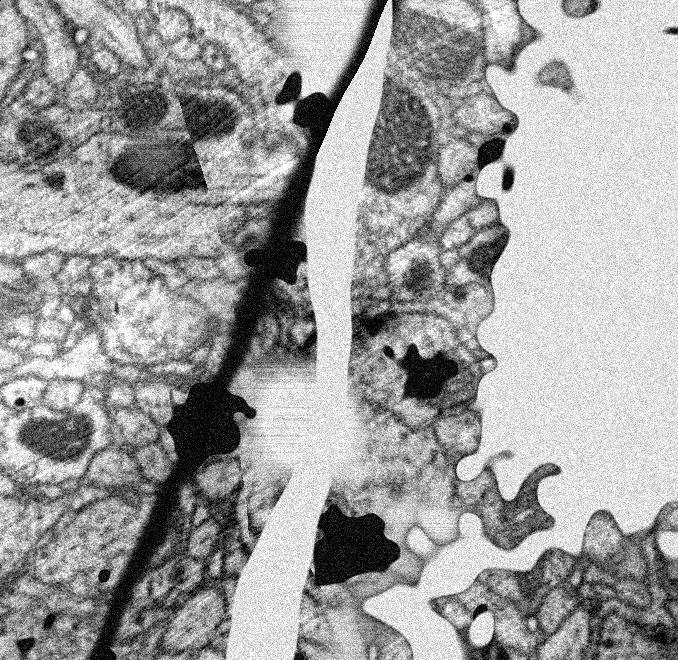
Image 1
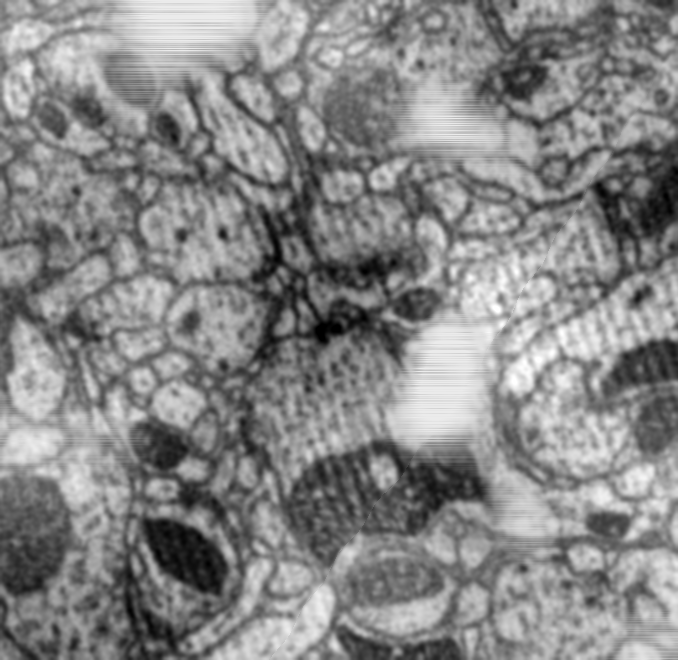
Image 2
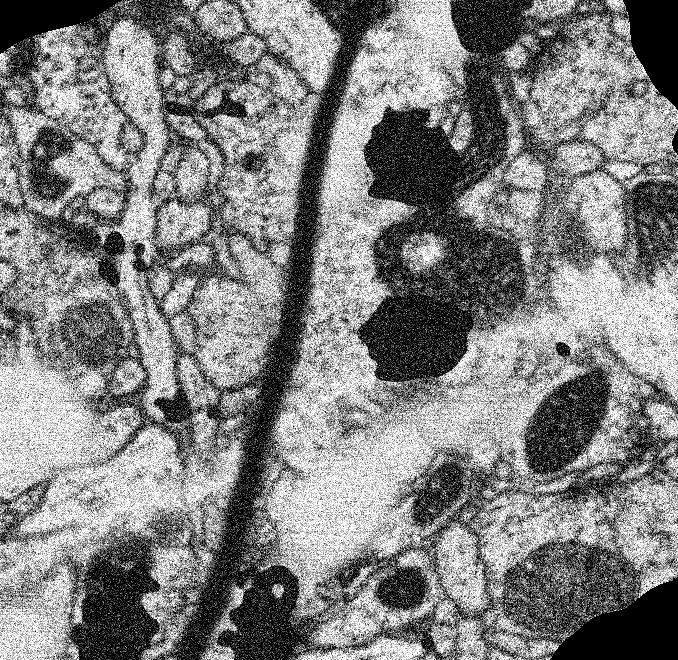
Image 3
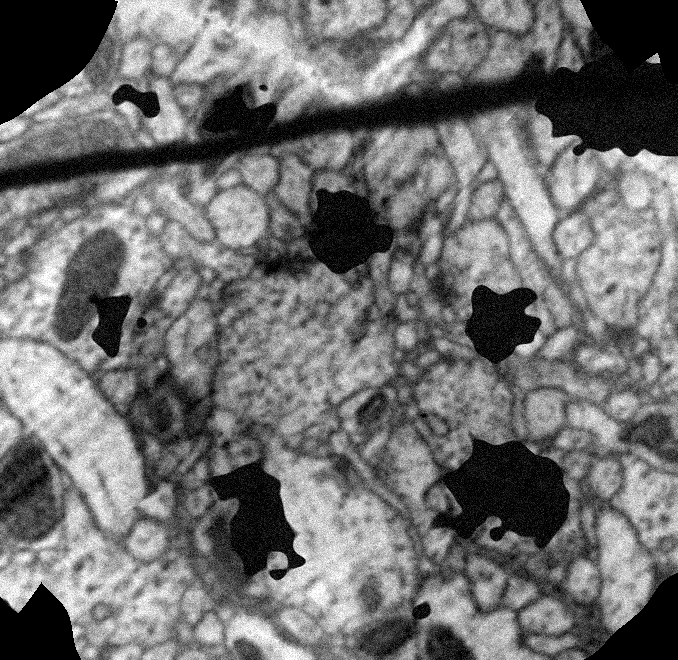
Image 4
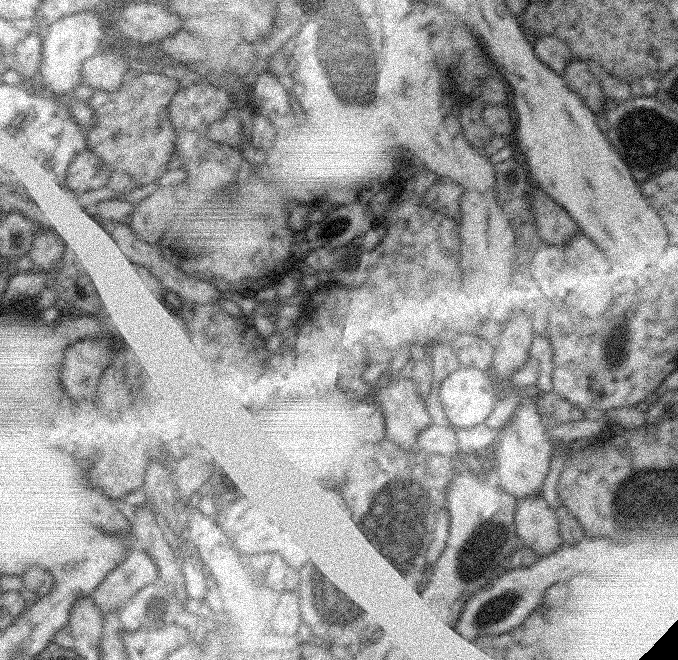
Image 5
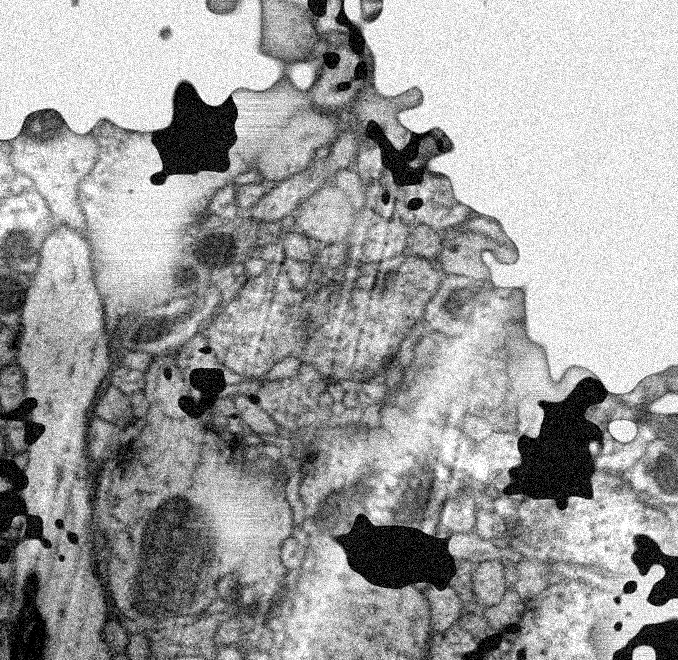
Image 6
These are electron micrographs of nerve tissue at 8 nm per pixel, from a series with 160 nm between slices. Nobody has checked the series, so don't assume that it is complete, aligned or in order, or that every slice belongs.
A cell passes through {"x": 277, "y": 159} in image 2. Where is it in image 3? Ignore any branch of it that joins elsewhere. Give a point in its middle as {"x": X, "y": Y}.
{"x": 144, "y": 473}

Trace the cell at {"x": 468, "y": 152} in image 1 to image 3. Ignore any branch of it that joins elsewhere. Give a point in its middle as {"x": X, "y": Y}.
{"x": 496, "y": 363}

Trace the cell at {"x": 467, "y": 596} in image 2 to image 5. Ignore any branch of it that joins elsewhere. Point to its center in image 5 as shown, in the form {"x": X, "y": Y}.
{"x": 554, "y": 54}

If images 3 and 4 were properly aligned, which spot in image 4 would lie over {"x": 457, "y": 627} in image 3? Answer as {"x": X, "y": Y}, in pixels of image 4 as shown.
{"x": 167, "y": 96}

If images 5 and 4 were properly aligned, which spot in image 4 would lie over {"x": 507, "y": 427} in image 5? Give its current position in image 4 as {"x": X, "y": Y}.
{"x": 199, "y": 192}

